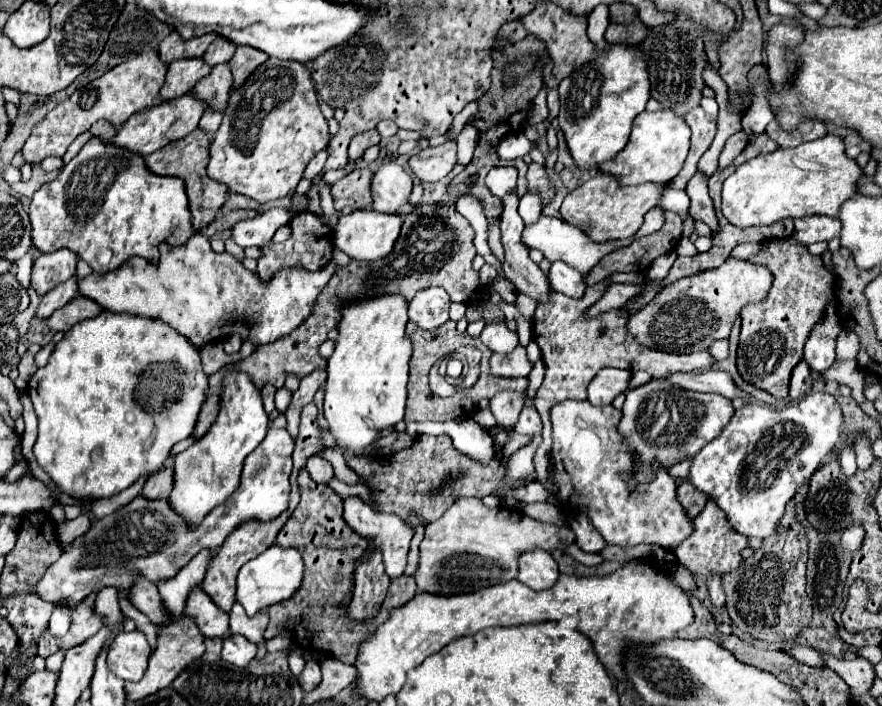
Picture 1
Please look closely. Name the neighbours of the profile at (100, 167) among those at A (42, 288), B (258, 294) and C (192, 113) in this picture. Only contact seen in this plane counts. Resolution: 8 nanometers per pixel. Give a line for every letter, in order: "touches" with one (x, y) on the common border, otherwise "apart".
A: touches (66, 249)
B: touches (144, 258)
C: touches (126, 150)

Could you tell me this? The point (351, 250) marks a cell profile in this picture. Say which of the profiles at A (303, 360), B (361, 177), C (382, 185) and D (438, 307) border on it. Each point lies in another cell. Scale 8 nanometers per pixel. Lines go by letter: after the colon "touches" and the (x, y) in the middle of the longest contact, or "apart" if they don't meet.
A: touches (387, 253)
B: touches (362, 209)
C: touches (383, 211)
D: apart

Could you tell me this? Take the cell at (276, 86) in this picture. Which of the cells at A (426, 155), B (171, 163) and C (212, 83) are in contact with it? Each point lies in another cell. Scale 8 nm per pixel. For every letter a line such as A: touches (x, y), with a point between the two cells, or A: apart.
A: apart
B: touches (207, 165)
C: touches (227, 101)

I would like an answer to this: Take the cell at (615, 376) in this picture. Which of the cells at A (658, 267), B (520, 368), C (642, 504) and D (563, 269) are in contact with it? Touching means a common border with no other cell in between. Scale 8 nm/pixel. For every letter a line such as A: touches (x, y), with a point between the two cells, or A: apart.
A: apart
B: apart
C: touches (597, 405)
D: apart

